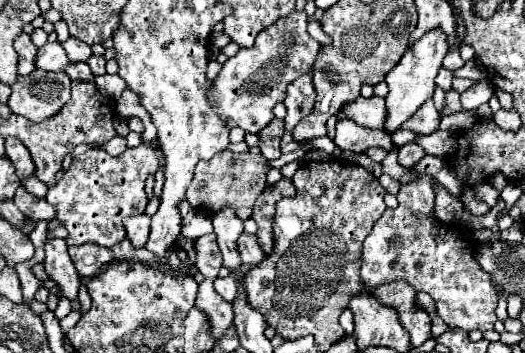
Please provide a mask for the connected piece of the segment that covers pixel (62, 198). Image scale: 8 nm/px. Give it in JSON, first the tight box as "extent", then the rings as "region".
{"extent":[46,143,160,247],"region":[[[142,143],[134,149],[126,149],[118,157],[112,157],[100,147],[82,153],[46,195],[46,201],[56,207],[56,219],[68,231],[66,243],[96,243],[102,247],[120,243],[126,237],[122,219],[144,213],[148,203],[144,183],[148,175],[158,171],[158,167],[160,159],[154,143]]]}

